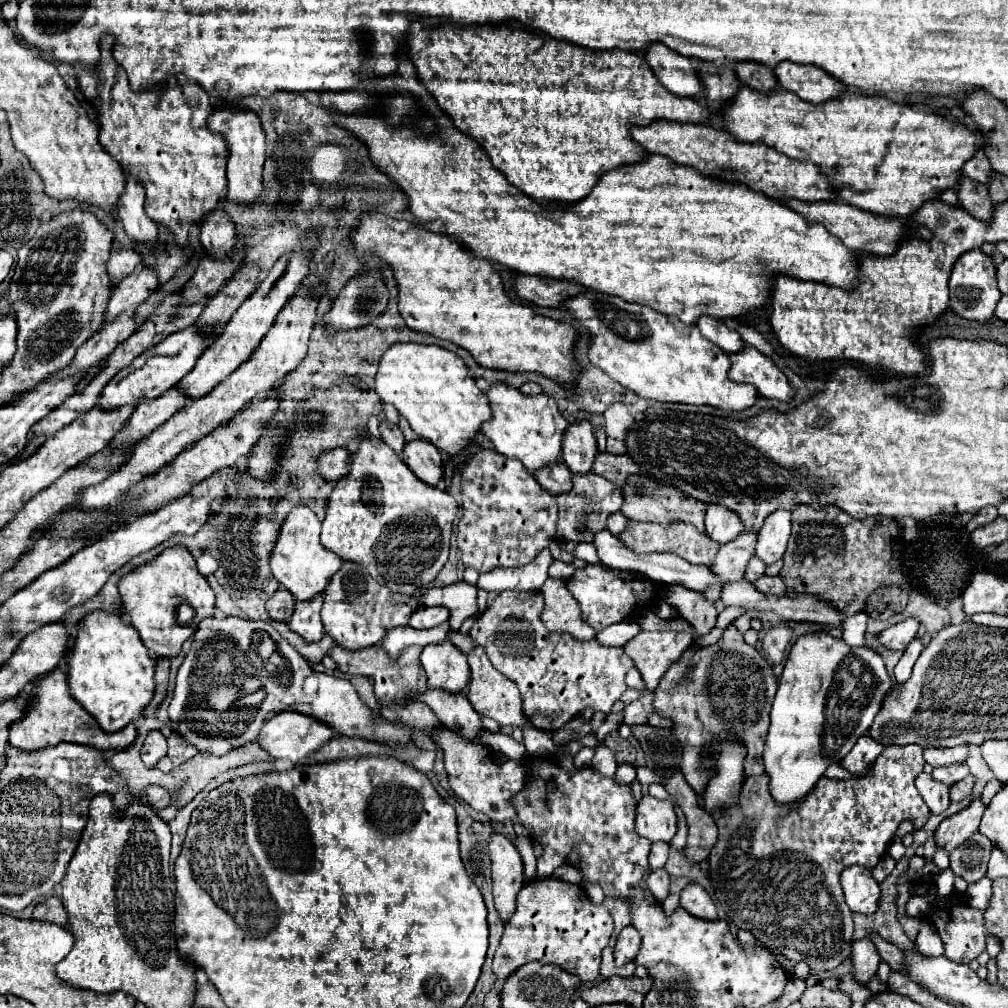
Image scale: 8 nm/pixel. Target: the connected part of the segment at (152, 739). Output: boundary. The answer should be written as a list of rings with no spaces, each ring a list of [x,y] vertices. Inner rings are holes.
[[[156,730],[150,732],[144,740],[140,754],[142,754],[142,762],[146,766],[150,766],[150,768],[156,766],[158,760],[166,756],[166,738],[162,736],[162,732],[156,732]]]

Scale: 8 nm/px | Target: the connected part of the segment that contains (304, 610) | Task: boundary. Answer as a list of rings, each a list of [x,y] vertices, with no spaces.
[[[316,596],[310,602],[298,602],[296,610],[290,620],[290,630],[300,634],[306,642],[318,642],[324,636],[322,620],[320,620],[320,608],[322,608],[322,598]]]

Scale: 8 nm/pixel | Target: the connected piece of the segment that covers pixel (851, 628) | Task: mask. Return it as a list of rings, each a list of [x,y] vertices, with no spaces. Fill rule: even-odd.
[[[864,612],[854,614],[844,620],[842,640],[828,636],[826,632],[812,632],[800,636],[790,650],[786,660],[778,692],[770,712],[770,730],[764,746],[764,766],[770,778],[770,794],[778,804],[794,804],[800,802],[812,792],[816,782],[824,776],[830,764],[840,762],[856,744],[856,740],[866,734],[872,726],[874,716],[880,712],[880,702],[886,692],[892,688],[892,678],[888,676],[882,658],[870,648],[850,648],[864,646],[864,630],[868,616]]]

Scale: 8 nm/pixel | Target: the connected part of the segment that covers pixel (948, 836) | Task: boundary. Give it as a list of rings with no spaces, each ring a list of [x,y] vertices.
[[[976,798],[962,812],[946,818],[938,826],[938,830],[934,832],[936,846],[942,848],[942,850],[946,850],[950,854],[952,848],[958,848],[960,844],[964,844],[978,830],[978,824],[980,824],[982,814],[984,814],[984,806],[982,806],[980,798]]]

